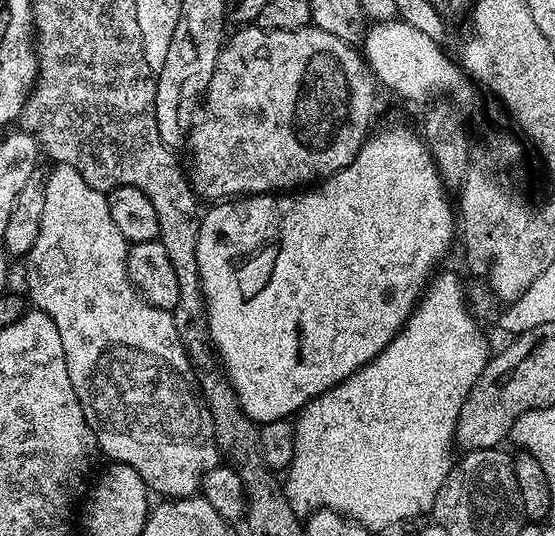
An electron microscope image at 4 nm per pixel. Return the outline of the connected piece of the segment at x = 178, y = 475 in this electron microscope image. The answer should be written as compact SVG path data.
M60 164L52 167L54 170L49 175L44 175L45 191L43 192L43 220L39 220L39 236L35 236L35 242L31 244L25 266L25 286L29 289L27 298L36 309L42 310L55 324L59 331L59 340L63 340L63 356L67 360L67 376L71 376L71 388L75 388L75 396L79 396L79 404L83 408L83 416L95 432L97 449L102 455L109 457L110 463L122 462L135 472L139 472L145 485L154 495L164 496L166 499L187 498L196 495L201 488L201 478L211 468L219 465L219 451L217 442L213 438L213 425L211 424L211 412L207 408L205 398L201 394L199 384L195 380L195 372L191 360L181 343L179 332L175 328L175 320L170 311L163 308L155 308L149 305L137 289L131 284L127 276L127 256L130 243L126 242L123 232L115 228L115 220L111 220L111 208L108 197L102 191L91 188L75 168Z

